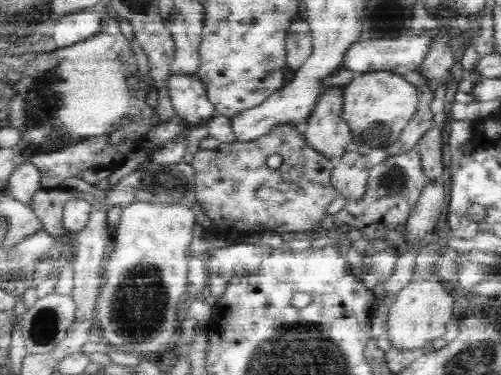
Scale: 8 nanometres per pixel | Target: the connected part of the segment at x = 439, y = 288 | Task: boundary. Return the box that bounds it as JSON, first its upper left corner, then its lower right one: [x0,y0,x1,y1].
[385,275,454,350]

